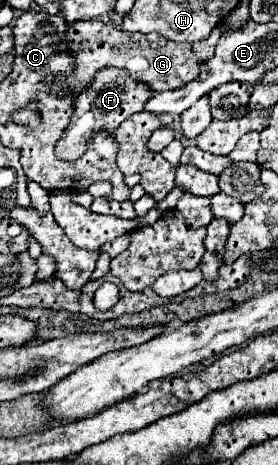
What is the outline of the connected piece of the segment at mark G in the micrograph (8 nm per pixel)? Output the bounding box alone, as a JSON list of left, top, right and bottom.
[49,21,227,93]

